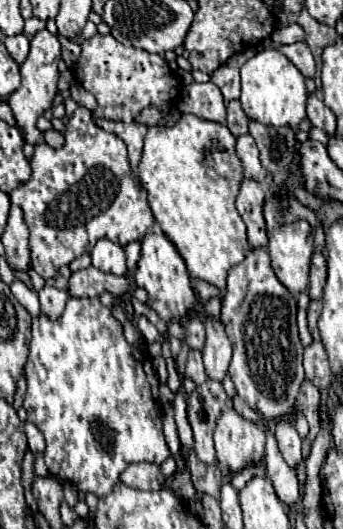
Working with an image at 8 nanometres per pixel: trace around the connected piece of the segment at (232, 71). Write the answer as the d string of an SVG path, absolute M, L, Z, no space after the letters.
M250 47L242 53L234 53L234 57L230 57L230 61L226 61L226 65L220 65L212 75L210 81L214 85L220 87L224 101L232 101L240 97L240 67L256 53L256 47Z

